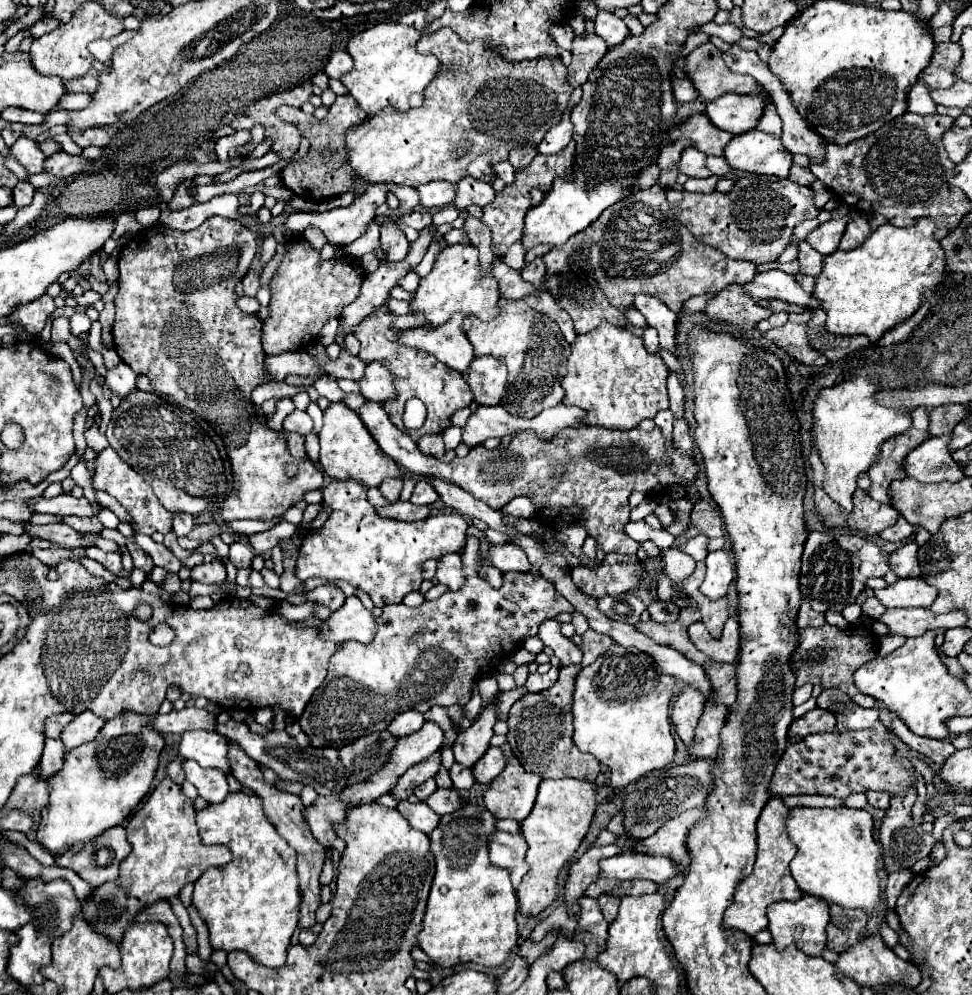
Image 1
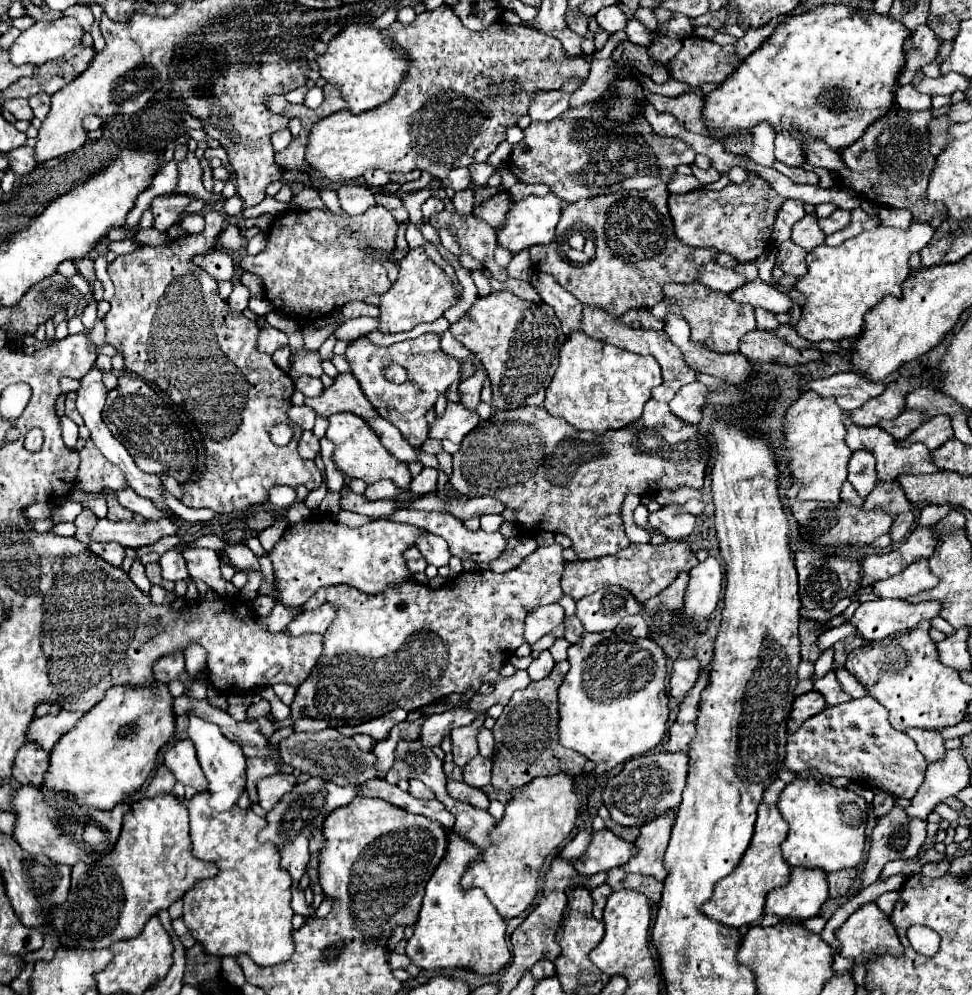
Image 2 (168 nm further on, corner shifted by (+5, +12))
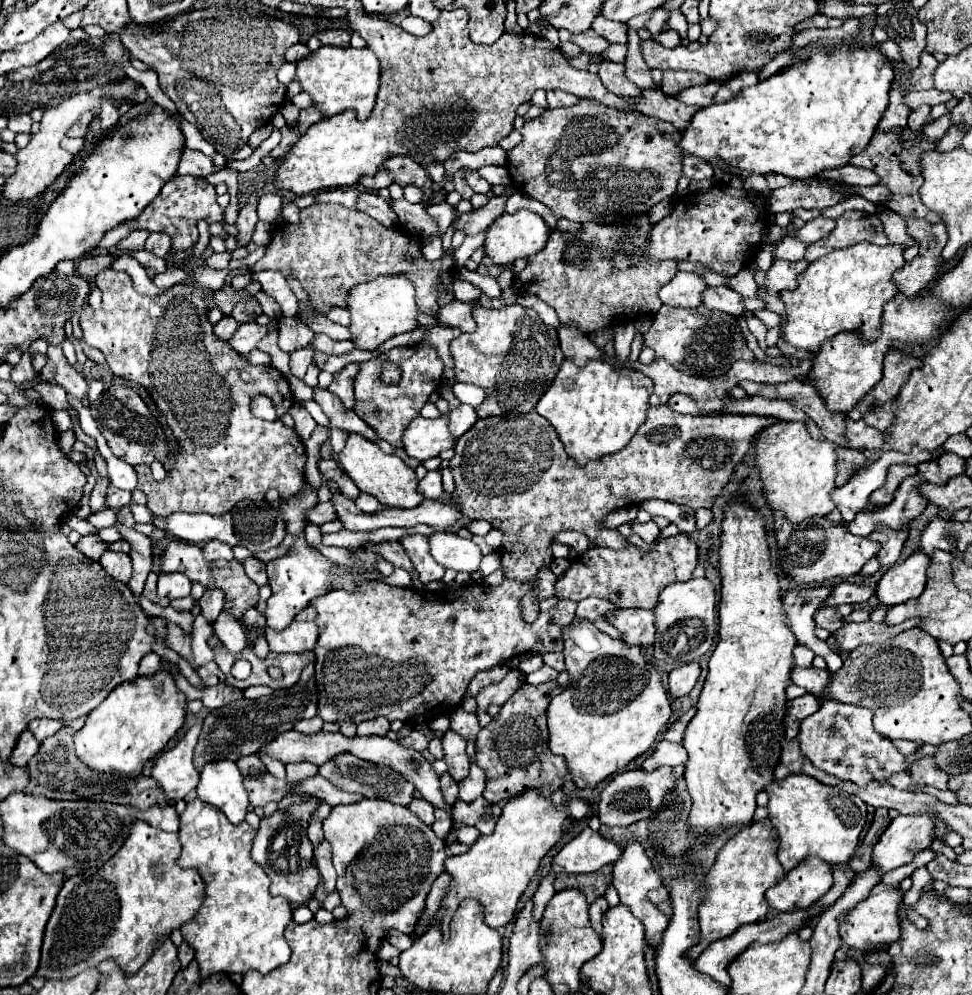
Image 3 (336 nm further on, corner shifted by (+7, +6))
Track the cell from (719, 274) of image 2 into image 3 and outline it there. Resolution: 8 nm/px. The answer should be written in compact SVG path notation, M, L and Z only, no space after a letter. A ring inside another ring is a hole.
M679 271L667 285L661 287L659 299L669 305L681 305L681 307L699 307L703 291L709 289L709 285L699 277L697 273L685 273Z

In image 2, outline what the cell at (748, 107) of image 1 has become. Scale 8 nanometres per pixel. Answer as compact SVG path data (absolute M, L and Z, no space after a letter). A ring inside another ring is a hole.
M821 5L815 11L789 17L775 29L769 41L763 43L753 55L749 55L719 89L707 95L703 107L703 121L711 129L711 137L723 141L727 133L735 129L751 131L755 125L767 121L775 129L775 145L779 145L777 161L789 167L801 167L807 159L803 157L803 145L809 139L819 139L831 149L845 149L853 145L863 131L883 117L891 105L891 89L905 65L903 43L911 33L895 19L887 15L861 15L861 11L849 5ZM863 101L863 103L861 103ZM855 103L855 105L853 105ZM793 131L799 131L803 139L795 139Z

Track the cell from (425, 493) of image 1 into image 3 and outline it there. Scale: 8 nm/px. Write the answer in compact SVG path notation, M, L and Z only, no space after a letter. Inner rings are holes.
M429 471L417 485L417 491L427 497L427 499L439 499L443 493L441 485L441 473L439 471Z

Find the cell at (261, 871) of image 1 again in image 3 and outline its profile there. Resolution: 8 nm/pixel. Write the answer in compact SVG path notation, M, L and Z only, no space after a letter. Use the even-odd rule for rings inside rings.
M193 799L191 803L187 803L187 809L181 815L179 839L183 843L183 851L179 857L179 865L185 869L199 869L207 883L201 909L191 921L181 927L183 939L195 949L195 959L199 963L203 979L207 979L211 973L247 973L251 969L259 973L269 973L271 969L285 965L291 957L291 949L287 945L287 939L283 937L285 927L291 923L291 903L285 897L273 897L269 893L269 875L257 863L253 863L249 851L255 833L257 831L247 821L233 825L221 811L209 807L201 799Z

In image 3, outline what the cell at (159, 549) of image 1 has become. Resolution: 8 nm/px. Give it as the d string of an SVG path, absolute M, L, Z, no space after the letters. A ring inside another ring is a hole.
M159 573L157 595L159 597L187 597L191 593L191 581L183 573Z

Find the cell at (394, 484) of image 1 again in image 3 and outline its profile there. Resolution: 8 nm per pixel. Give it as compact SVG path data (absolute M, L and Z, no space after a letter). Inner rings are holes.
M361 493L355 503L357 503L357 507L359 507L361 511L365 511L365 513L375 513L375 511L381 507L381 503L377 501L377 497L367 495L367 493Z

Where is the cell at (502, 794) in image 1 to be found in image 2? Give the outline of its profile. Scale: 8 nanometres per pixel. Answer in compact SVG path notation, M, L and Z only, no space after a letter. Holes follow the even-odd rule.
M481 727L477 733L477 741L479 741L479 753L481 755L491 755L495 751L495 739L493 739L493 733L489 729Z

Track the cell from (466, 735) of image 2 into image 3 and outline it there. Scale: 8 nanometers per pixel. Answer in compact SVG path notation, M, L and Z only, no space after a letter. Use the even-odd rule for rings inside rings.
M451 729L443 735L445 763L449 765L449 773L455 781L465 779L465 775L469 773L469 755L465 753L465 745L465 739L461 739L461 735Z

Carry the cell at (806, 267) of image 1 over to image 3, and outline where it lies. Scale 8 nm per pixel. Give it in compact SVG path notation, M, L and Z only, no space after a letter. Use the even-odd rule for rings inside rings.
M775 259L773 265L769 267L767 273L767 289L773 293L779 293L781 289L795 289L797 277L805 271L809 263L807 261L785 261L785 259Z

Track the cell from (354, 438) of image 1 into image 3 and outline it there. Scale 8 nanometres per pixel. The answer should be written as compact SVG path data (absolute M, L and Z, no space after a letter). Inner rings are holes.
M347 433L345 449L339 453L339 465L363 493L375 495L387 507L411 509L423 501L423 497L417 493L415 471L407 467L397 455L383 453L375 443L357 433Z

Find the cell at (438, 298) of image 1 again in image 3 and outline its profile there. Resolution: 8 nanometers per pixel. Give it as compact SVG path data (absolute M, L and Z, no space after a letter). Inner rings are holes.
M405 273L401 275L381 275L373 281L359 283L357 289L349 293L349 311L351 311L351 333L357 349L377 349L385 339L395 337L405 331L413 331L421 315L415 301L415 285Z

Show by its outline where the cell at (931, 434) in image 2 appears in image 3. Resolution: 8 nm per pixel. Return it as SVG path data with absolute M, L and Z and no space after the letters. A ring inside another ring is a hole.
M913 445L911 453L897 453L897 451L879 451L877 449L867 449L863 451L865 459L871 461L869 467L861 469L857 475L849 479L847 485L837 487L833 493L833 501L837 509L843 515L843 521L853 521L853 517L865 507L869 495L877 491L885 483L887 469L895 463L913 463L919 465L921 461L931 461L933 455L943 453L943 447L937 451L923 451L917 445Z

